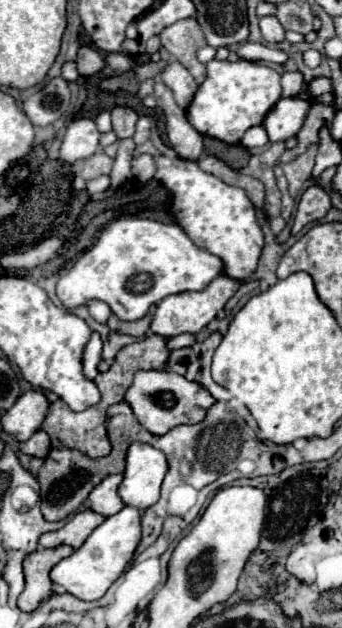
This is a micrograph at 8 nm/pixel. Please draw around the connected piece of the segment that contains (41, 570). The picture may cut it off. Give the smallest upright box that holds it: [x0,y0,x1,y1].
[19,546,73,612]

